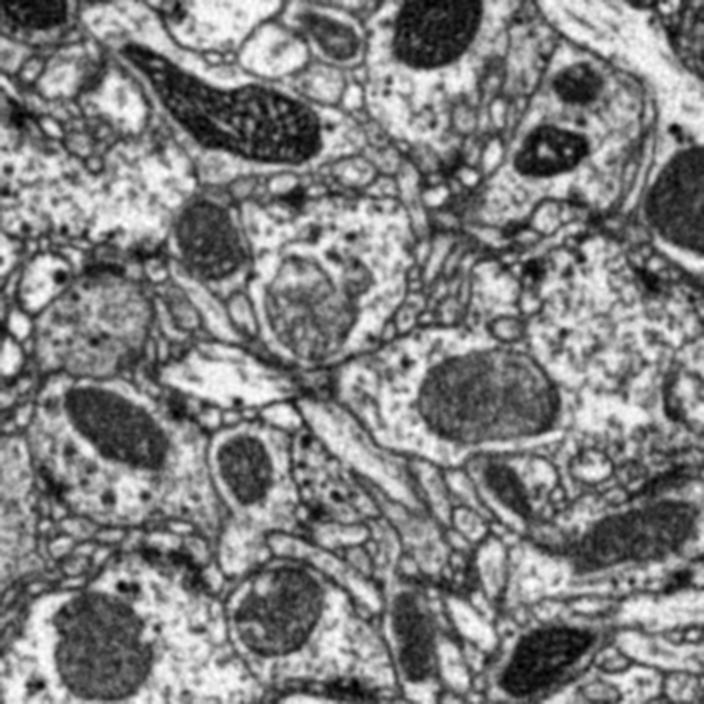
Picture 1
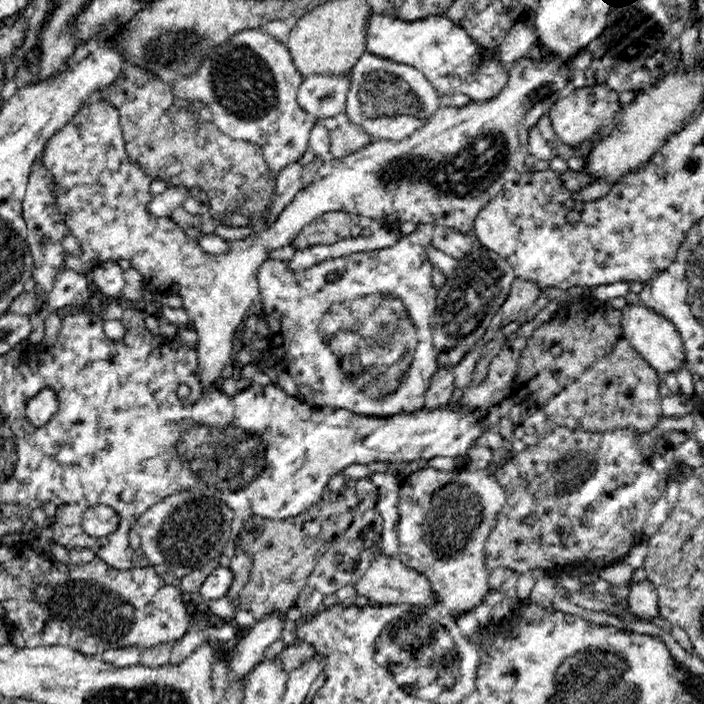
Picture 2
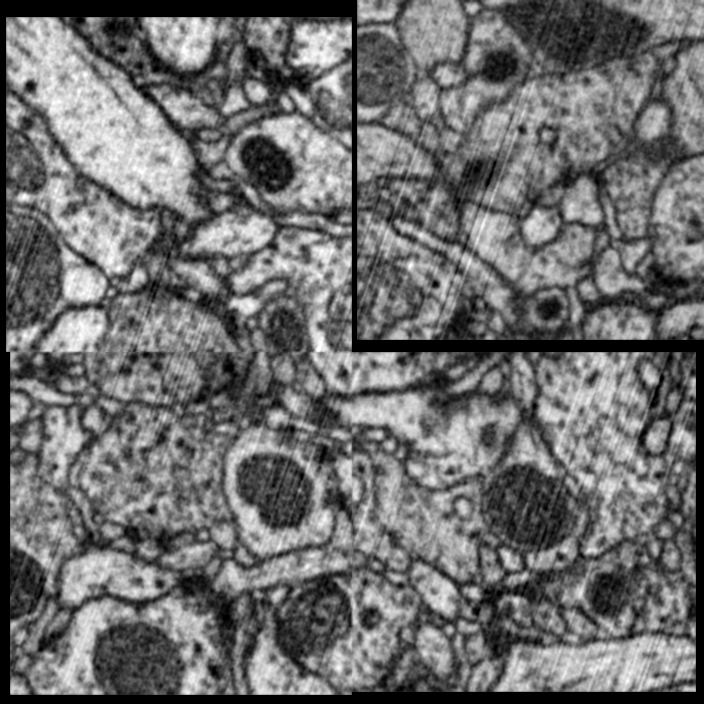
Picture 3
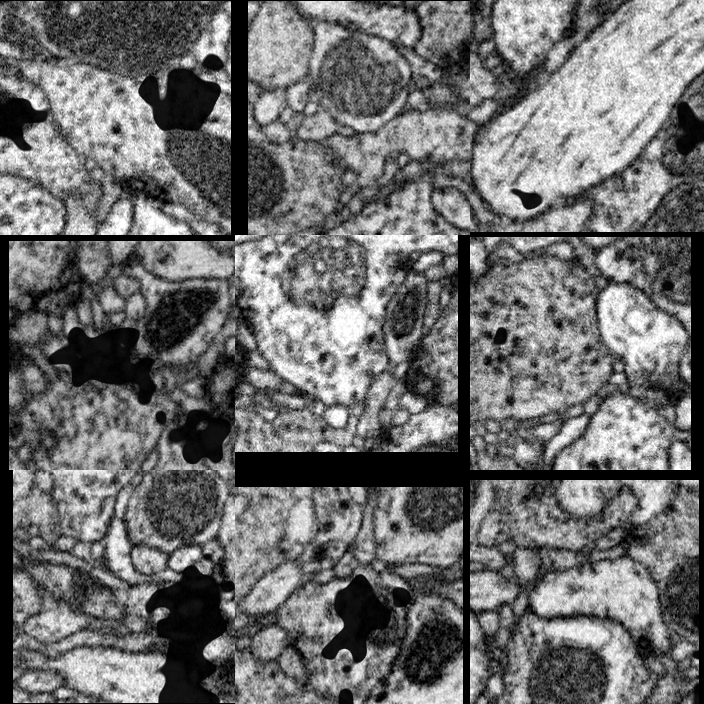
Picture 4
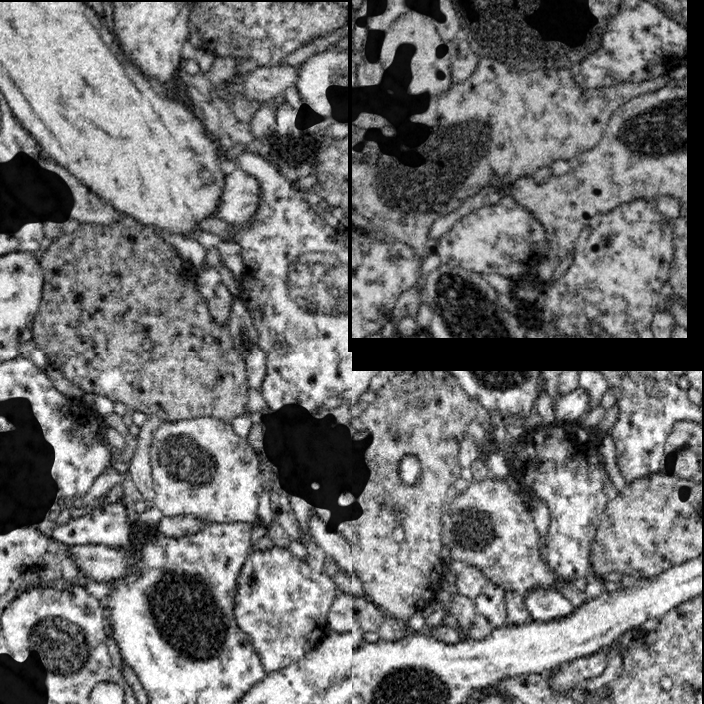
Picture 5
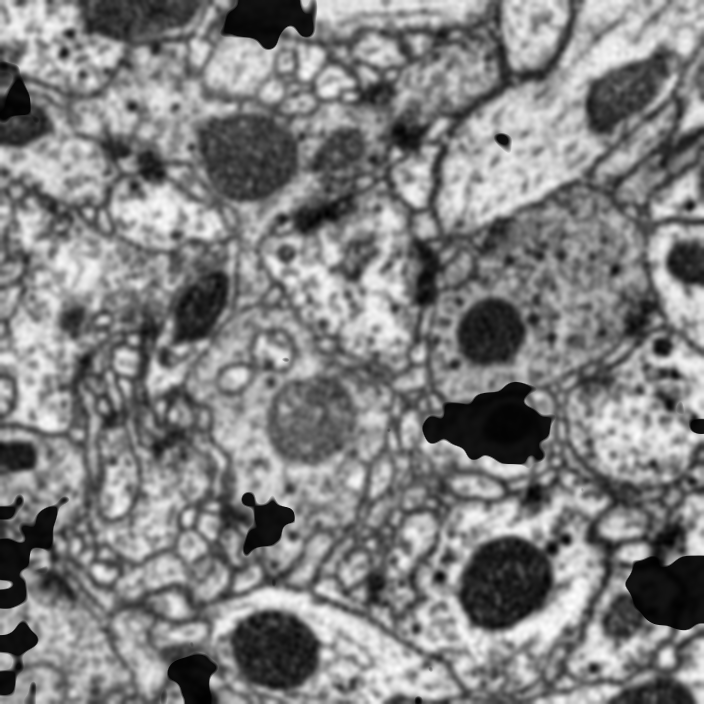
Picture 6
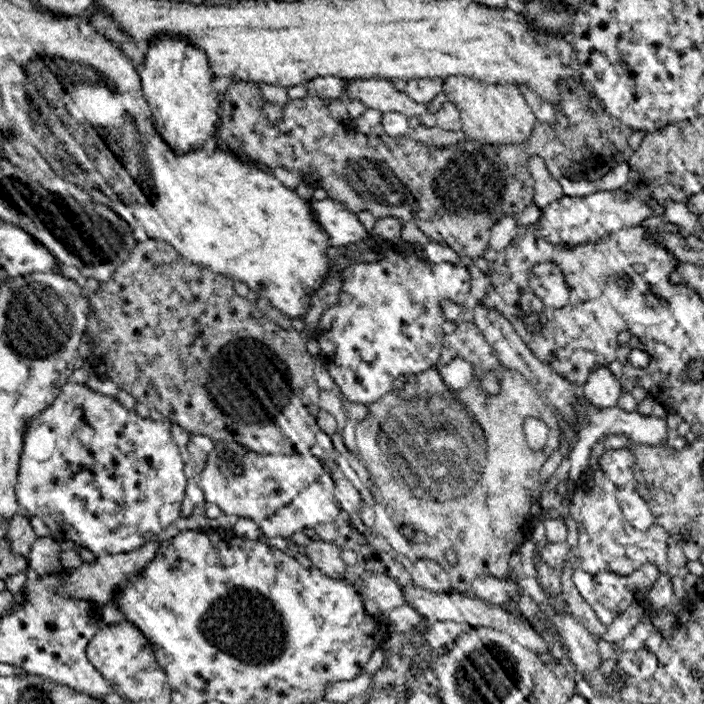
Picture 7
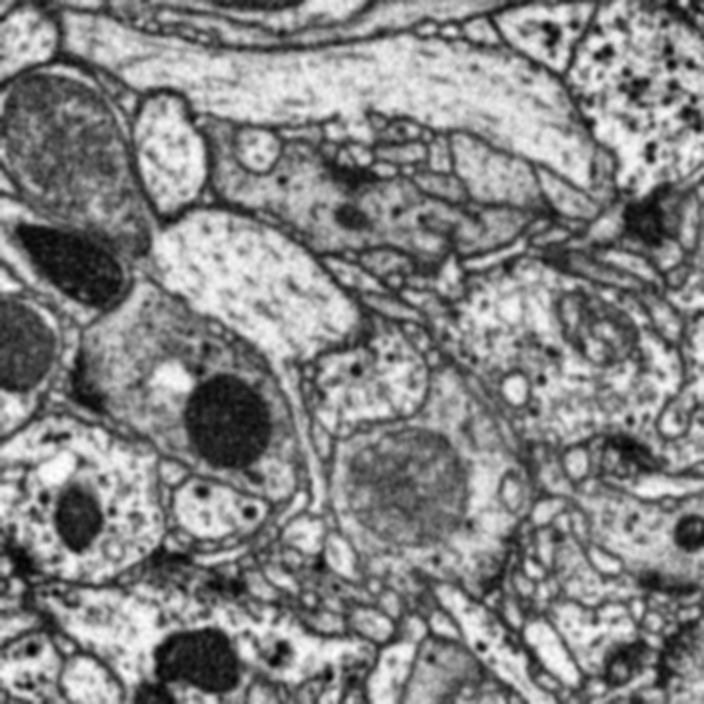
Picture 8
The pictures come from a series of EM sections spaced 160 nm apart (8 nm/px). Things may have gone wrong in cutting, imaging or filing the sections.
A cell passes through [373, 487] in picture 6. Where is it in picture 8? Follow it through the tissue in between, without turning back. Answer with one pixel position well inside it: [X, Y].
[226, 266]

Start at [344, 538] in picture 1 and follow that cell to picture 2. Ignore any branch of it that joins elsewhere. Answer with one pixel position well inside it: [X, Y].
[386, 582]

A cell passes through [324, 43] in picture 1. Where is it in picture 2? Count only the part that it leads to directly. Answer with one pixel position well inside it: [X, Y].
[321, 97]

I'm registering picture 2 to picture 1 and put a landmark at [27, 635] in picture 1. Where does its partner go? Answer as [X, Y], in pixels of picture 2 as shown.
[670, 674]

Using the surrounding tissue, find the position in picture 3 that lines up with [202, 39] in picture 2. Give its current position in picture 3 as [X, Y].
[545, 17]

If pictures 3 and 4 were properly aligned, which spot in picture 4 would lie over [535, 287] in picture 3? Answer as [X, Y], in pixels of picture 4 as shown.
[183, 295]

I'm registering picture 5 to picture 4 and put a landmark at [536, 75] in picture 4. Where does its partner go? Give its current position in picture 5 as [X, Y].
[139, 59]

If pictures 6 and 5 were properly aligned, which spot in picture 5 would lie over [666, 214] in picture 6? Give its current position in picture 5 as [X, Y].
[19, 244]

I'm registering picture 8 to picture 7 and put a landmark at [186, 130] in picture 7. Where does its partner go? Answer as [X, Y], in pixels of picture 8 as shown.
[172, 164]

